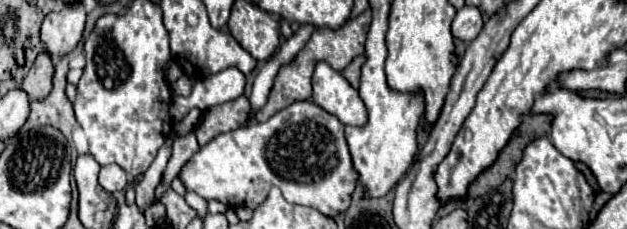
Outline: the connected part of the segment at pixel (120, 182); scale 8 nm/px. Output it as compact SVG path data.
M105 165L99 171L99 185L107 191L107 193L117 193L123 191L129 183L127 173L119 167L119 165Z

